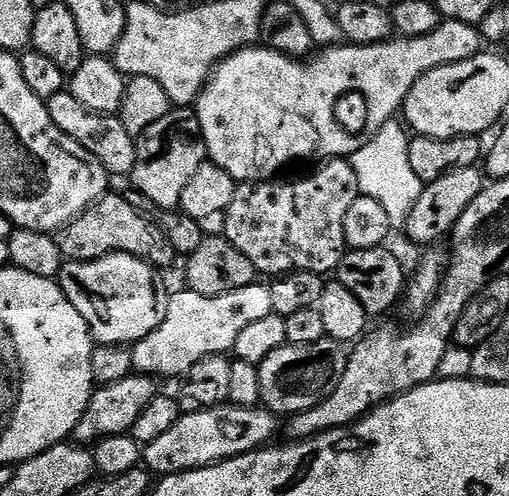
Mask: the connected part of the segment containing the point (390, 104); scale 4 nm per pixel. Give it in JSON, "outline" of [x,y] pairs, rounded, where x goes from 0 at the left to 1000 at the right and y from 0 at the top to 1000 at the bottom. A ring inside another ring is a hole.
{"outline":[[[872,40],[843,71],[778,73],[766,83],[745,83],[737,91],[666,87],[660,99],[642,99],[637,107],[621,105],[609,119],[564,115],[530,95],[509,97],[473,99],[432,123],[387,206],[391,246],[407,290],[413,331],[450,345],[464,369],[538,359],[546,341],[560,339],[570,325],[580,325],[585,317],[688,319],[690,310],[705,302],[707,278],[697,278],[658,230],[666,202],[680,188],[713,188],[723,216],[729,218],[731,254],[766,252],[800,206],[804,183],[815,173],[819,159],[868,131],[929,119],[939,107],[951,105],[953,85],[947,65],[935,52]]]}

